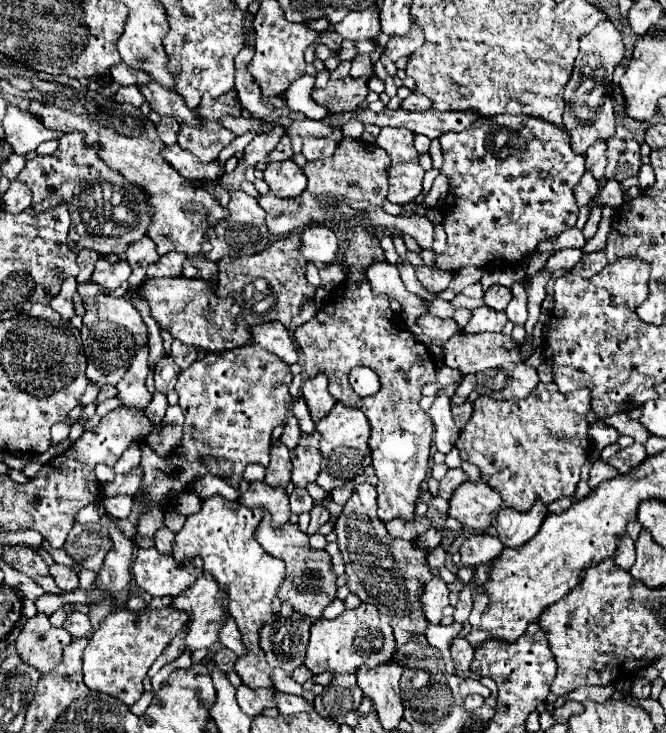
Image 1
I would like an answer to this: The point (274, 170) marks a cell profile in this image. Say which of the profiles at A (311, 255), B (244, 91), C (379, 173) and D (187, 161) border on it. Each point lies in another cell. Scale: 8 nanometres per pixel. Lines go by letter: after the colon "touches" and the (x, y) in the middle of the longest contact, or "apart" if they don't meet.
A: apart
B: apart
C: touches (293, 196)
D: apart

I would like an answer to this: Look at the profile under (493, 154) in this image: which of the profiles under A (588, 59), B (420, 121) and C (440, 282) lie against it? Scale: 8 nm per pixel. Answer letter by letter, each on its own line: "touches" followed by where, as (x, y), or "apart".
A: touches (570, 142)
B: touches (460, 131)
C: touches (443, 270)

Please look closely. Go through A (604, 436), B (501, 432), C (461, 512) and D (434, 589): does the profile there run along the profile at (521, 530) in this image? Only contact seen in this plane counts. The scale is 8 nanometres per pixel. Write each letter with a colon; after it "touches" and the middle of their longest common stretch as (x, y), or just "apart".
A: apart
B: touches (527, 510)
C: touches (496, 514)
D: apart

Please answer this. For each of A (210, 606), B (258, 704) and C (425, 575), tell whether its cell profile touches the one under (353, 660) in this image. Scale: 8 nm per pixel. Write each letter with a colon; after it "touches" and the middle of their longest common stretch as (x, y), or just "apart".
A: apart
B: apart
C: touches (392, 629)

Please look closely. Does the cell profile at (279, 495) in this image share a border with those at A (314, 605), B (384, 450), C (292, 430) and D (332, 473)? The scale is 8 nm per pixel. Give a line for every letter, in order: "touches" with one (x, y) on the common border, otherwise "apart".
A: touches (272, 521)
B: apart
C: apart
D: apart

